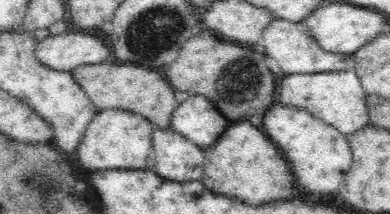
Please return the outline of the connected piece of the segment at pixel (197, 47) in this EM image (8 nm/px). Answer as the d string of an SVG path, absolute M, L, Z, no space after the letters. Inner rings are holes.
M202 30L184 43L175 61L169 64L166 79L180 92L187 92L192 96L196 94L205 96L230 122L247 120L256 114L264 114L276 102L278 75L268 69L264 57L259 47L228 42L213 31Z

